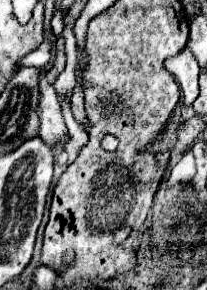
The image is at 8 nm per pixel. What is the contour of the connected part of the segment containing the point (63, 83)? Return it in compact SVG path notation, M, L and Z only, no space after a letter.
M73 19L64 27L64 42L66 42L66 70L58 76L56 86L54 86L58 92L64 92L66 96L72 96L72 88L74 88L74 82L76 82L76 66L78 66L78 60L76 60L76 46L74 46L73 33L73 27L76 21L77 19Z

